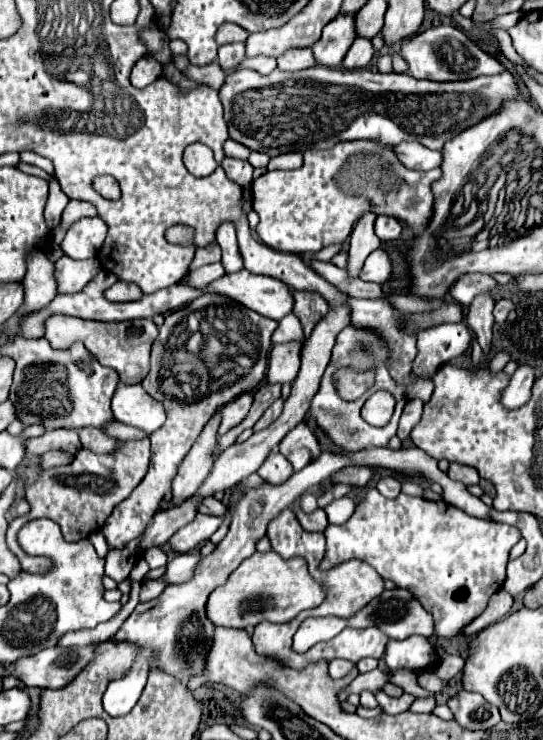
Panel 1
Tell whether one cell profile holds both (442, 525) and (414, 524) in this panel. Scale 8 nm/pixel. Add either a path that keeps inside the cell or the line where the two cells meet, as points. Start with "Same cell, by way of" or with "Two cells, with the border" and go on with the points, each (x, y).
Same cell, by way of (416, 522)

